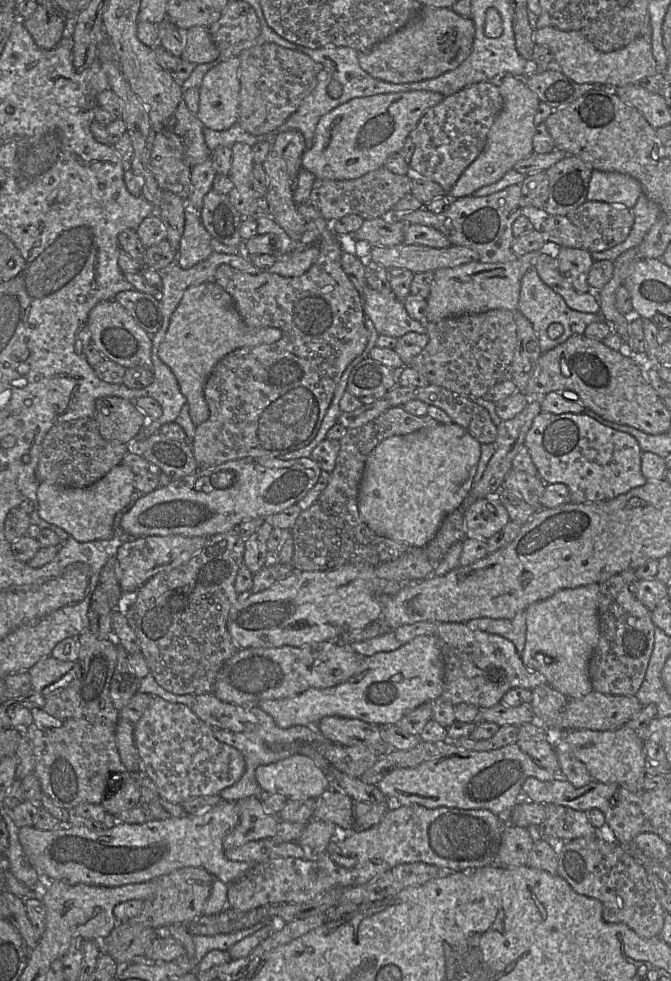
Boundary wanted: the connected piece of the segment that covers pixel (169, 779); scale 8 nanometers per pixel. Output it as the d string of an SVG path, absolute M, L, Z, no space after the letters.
M154 697L140 720L134 724L134 739L142 760L142 774L154 781L161 798L181 805L195 797L219 795L223 789L241 779L246 770L244 756L236 748L217 740L213 732L214 728L199 719L186 705Z

